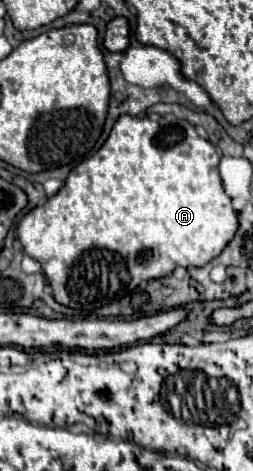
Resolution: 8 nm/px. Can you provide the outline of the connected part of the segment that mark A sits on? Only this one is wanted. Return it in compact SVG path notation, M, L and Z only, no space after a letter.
M127 114L119 116L119 120L115 122L109 138L105 140L105 144L87 160L83 160L81 164L77 164L69 176L63 182L63 188L53 194L51 198L47 198L43 204L39 204L37 208L33 208L31 212L27 212L19 224L17 224L17 240L23 246L23 252L27 256L33 256L39 264L41 270L53 290L53 298L55 302L67 306L67 308L75 308L75 310L85 310L85 312L93 312L101 306L107 306L111 302L121 300L123 296L131 294L141 280L153 280L153 278L161 278L171 274L177 266L203 266L207 264L211 258L219 256L221 250L227 246L227 242L233 238L233 234L237 232L237 212L231 208L231 198L223 192L221 186L221 178L219 178L219 154L215 152L213 144L209 144L207 140L203 140L197 132L195 126L189 124L187 120L177 120L173 116L161 116L151 120L151 116L145 118L131 118Z

